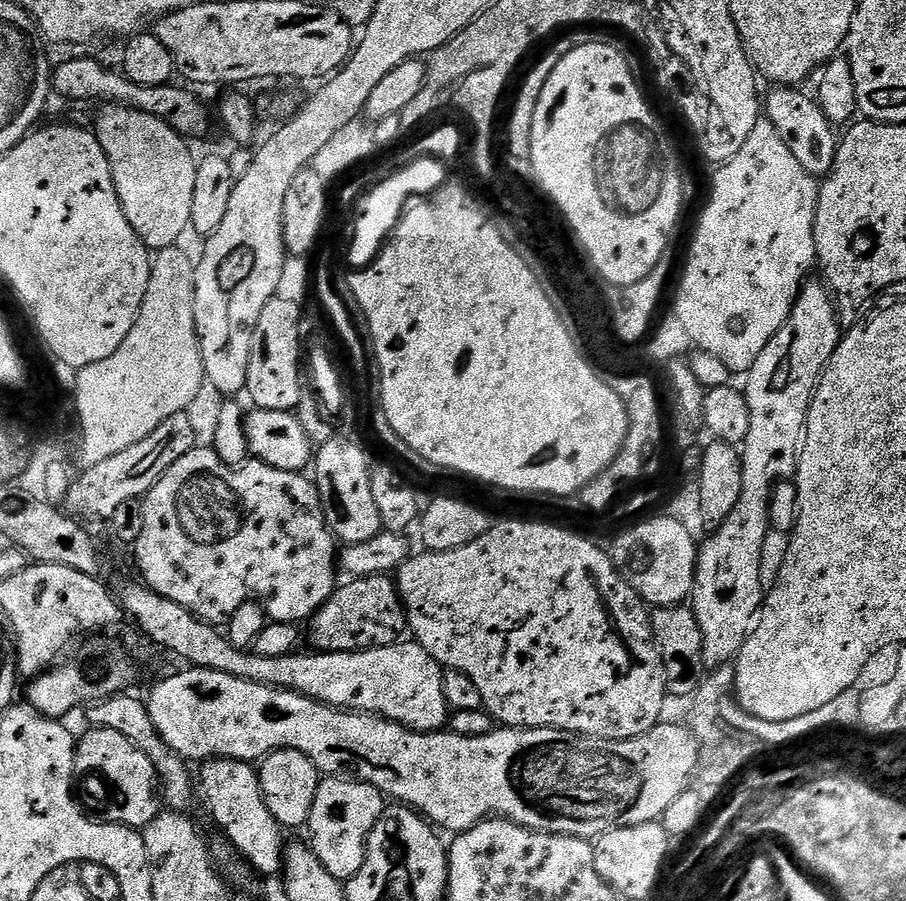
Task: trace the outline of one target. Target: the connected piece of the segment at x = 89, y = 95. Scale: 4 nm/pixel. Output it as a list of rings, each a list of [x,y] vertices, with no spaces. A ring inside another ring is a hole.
[[[68,60],[65,64],[55,65],[50,76],[50,84],[60,96],[68,100],[100,100],[104,104],[115,104],[121,108],[132,108],[152,114],[154,118],[162,118],[172,129],[185,138],[200,136],[208,128],[208,112],[204,104],[196,96],[183,92],[180,88],[172,88],[171,83],[158,86],[142,86],[129,80],[119,71],[111,72],[104,64],[96,60]]]

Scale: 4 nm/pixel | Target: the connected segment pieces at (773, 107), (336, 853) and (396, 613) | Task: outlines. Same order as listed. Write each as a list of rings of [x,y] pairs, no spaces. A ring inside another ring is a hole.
[[[776,86],[768,97],[763,97],[762,112],[770,121],[774,122],[774,130],[782,137],[782,142],[794,154],[794,159],[811,176],[823,178],[834,166],[836,146],[838,143],[837,129],[828,121],[826,114],[811,95],[808,96],[796,86]]]
[[[359,778],[321,779],[306,825],[307,839],[312,853],[334,874],[334,878],[347,882],[356,876],[364,861],[364,849],[368,846],[368,835],[384,815],[386,797],[373,784],[366,784]]]
[[[391,575],[358,576],[349,579],[349,584],[341,583],[332,596],[307,621],[308,640],[313,649],[321,652],[361,652],[367,648],[390,646],[401,639],[408,628],[404,615],[404,604],[400,600],[400,589],[394,586]]]

